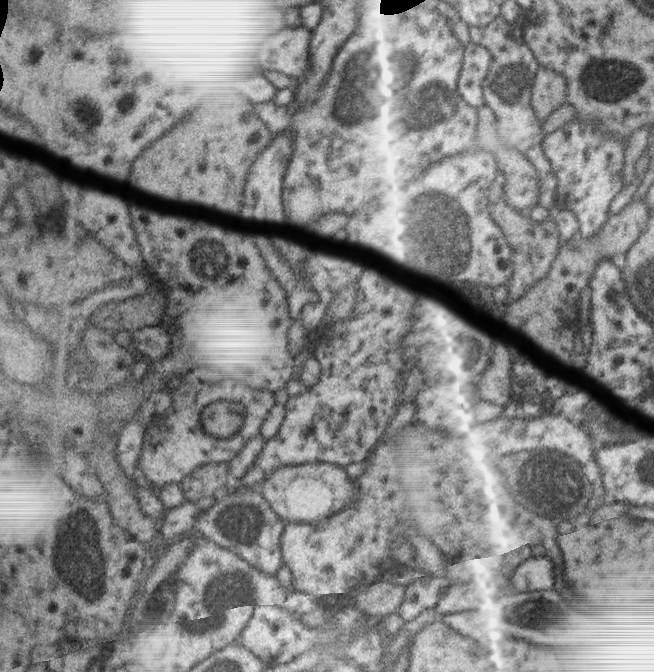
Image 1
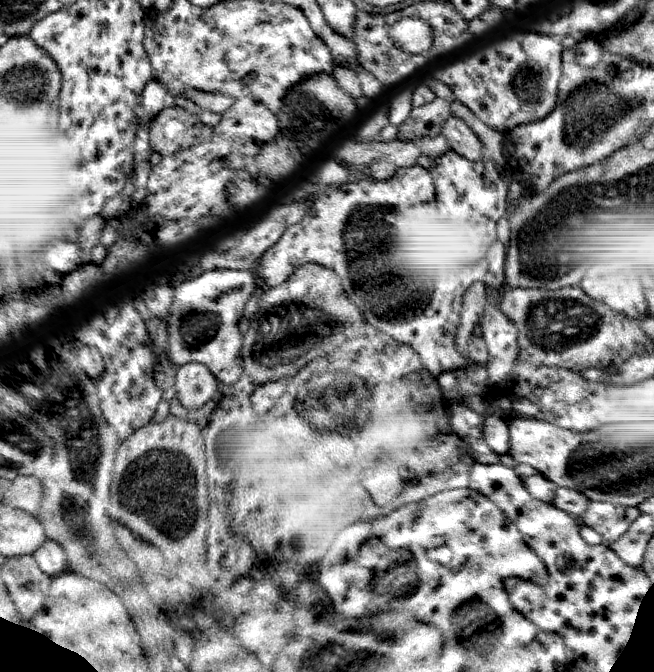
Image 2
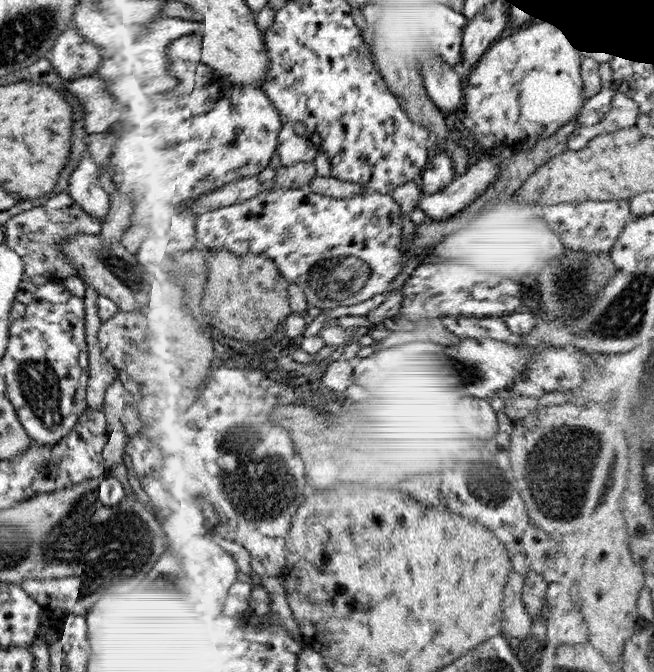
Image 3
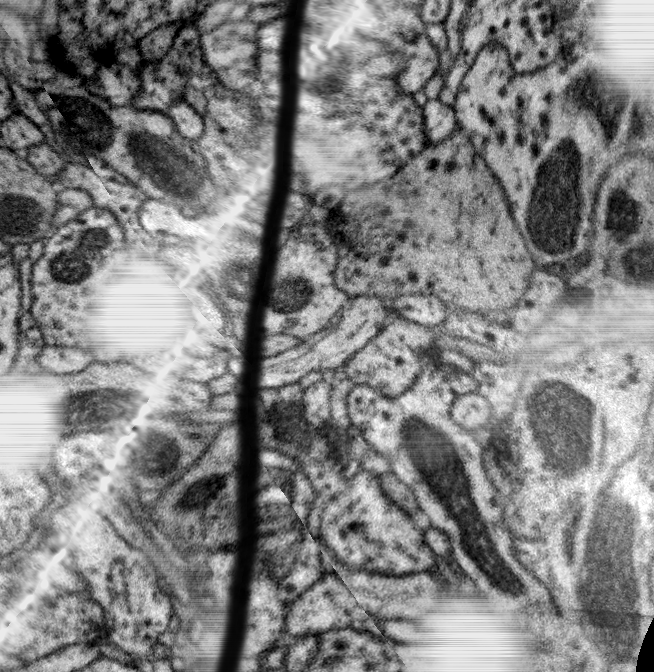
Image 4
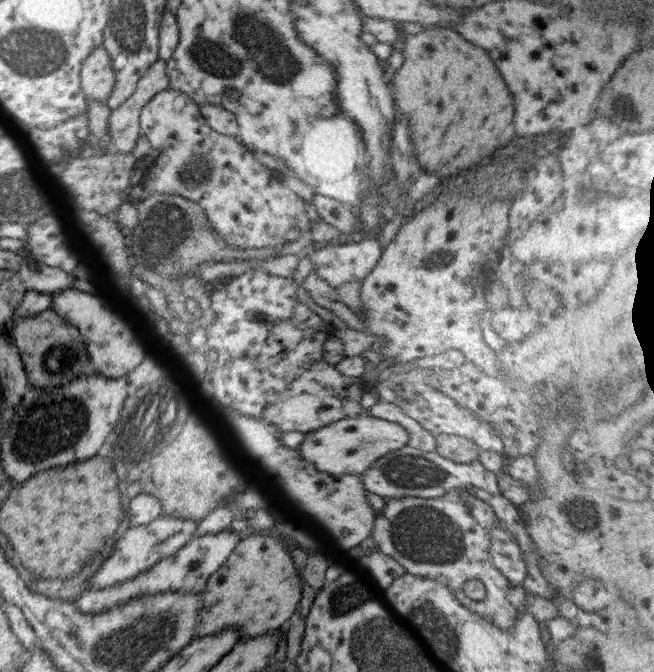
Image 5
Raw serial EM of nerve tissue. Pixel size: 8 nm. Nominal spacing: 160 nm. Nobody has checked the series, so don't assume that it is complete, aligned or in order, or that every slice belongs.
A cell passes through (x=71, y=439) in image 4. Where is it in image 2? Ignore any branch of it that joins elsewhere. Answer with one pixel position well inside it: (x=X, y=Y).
(x=339, y=11)

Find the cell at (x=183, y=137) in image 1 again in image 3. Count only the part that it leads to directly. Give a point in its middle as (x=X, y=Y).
(x=383, y=599)

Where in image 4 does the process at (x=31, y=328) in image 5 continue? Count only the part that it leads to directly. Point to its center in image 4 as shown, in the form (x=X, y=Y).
(x=105, y=394)

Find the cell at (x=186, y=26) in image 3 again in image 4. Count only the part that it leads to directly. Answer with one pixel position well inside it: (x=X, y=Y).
(x=34, y=623)

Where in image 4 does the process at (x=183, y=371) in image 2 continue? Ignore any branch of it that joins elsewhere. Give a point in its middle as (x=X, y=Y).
(x=472, y=410)

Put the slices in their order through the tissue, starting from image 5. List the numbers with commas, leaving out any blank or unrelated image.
5, 1, 4, 3, 2

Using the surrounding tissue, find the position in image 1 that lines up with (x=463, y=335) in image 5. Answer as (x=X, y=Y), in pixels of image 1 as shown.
(x=181, y=348)

